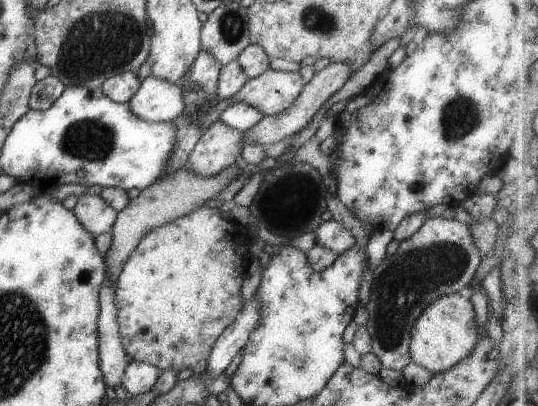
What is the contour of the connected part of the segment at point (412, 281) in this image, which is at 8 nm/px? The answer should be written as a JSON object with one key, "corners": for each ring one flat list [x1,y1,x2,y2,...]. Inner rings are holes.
{"corners":[[441,217,425,220,418,230,398,243,392,255,384,255,371,271,368,302,361,312,367,315,364,325,371,338,371,352,377,356,381,368,400,371,411,361,410,333,416,317,435,298,467,286,480,257,468,226,456,218]]}

